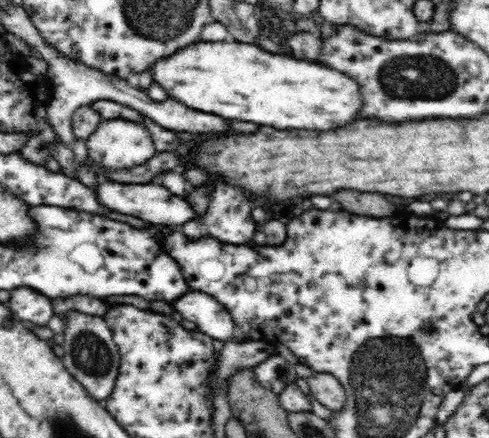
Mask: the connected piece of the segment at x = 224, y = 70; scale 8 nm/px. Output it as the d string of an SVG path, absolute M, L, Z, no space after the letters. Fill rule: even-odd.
M233 39L216 42L200 40L196 44L186 46L184 50L178 50L168 58L156 60L156 64L148 72L152 72L154 82L158 82L170 98L176 98L178 102L188 104L188 108L192 110L218 114L226 120L256 122L278 130L286 130L286 128L332 130L358 118L362 98L356 82L352 82L344 74L338 74L338 71L332 68L318 66L314 62L294 60L288 56L292 54L270 54L262 50L258 44L248 44Z

